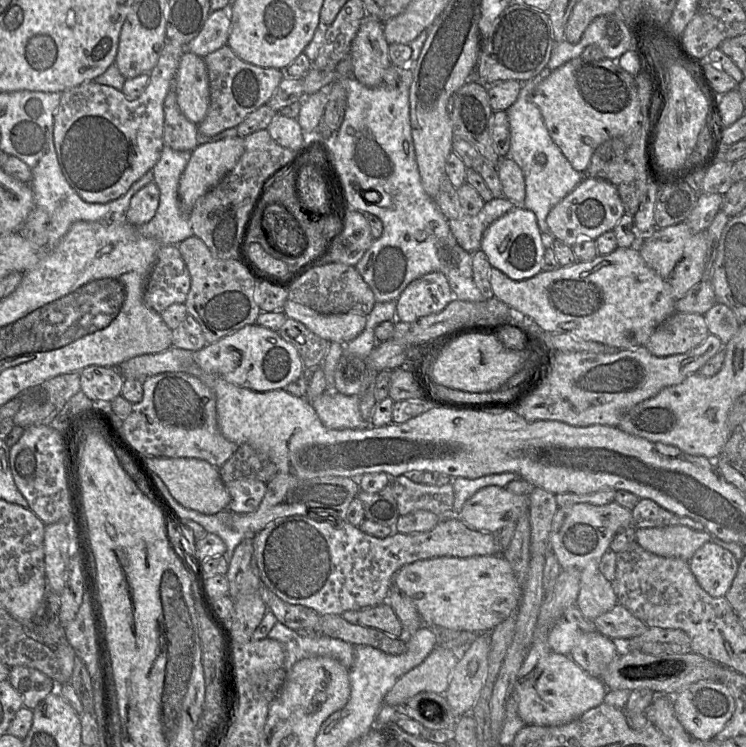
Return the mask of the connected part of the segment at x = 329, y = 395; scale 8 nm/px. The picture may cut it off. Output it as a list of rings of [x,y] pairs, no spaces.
[[[324,392],[311,401],[322,424],[329,429],[367,429],[370,421],[364,420],[360,412],[360,398],[355,395],[344,395],[339,392]]]

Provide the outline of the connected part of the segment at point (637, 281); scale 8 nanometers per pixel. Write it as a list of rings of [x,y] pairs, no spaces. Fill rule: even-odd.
[[[617,248],[607,255],[598,254],[591,261],[560,266],[554,271],[541,271],[521,281],[510,279],[494,267],[489,274],[494,297],[515,312],[532,319],[542,330],[598,342],[612,350],[645,346],[655,329],[676,312],[677,300],[672,295],[669,284],[650,268],[639,251],[633,248]]]

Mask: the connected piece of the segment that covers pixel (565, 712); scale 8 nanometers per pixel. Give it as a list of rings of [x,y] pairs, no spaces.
[[[535,629],[535,636],[534,636],[533,643],[528,651],[528,654],[527,654],[519,672],[518,672],[518,674],[517,674],[517,679],[516,679],[516,682],[514,685],[514,692],[513,692],[513,698],[517,704],[518,715],[523,720],[525,725],[560,726],[560,725],[569,723],[573,720],[577,719],[578,717],[580,717],[586,711],[601,705],[604,701],[604,697],[605,697],[607,691],[608,691],[608,688],[605,686],[605,684],[602,682],[601,679],[589,675],[580,666],[578,666],[569,657],[569,655],[557,654],[557,653],[553,652],[550,649],[550,647],[548,646],[548,637],[536,638],[536,629]]]

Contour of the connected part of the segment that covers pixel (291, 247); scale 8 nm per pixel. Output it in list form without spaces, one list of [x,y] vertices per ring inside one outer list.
[[[268,205],[262,215],[265,241],[279,253],[298,257],[307,248],[307,238],[297,219],[282,205]]]

